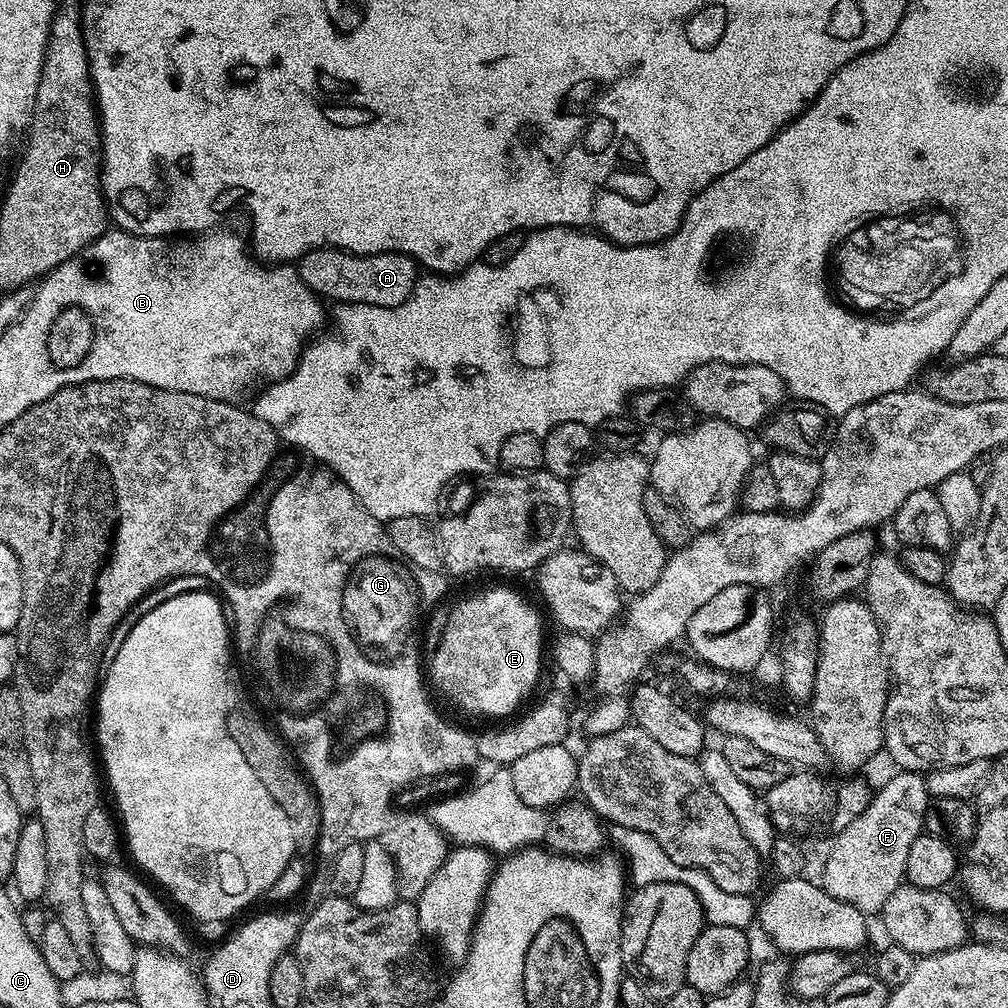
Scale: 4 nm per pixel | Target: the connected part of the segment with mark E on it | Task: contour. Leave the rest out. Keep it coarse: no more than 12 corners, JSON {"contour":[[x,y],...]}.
{"contour":[[514,590],[449,614],[428,674],[506,716],[540,676],[542,626]]}

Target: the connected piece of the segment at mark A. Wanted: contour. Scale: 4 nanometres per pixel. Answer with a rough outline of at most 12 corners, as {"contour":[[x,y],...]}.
{"contour":[[315,248],[295,270],[336,304],[393,308],[418,283],[400,252]]}

